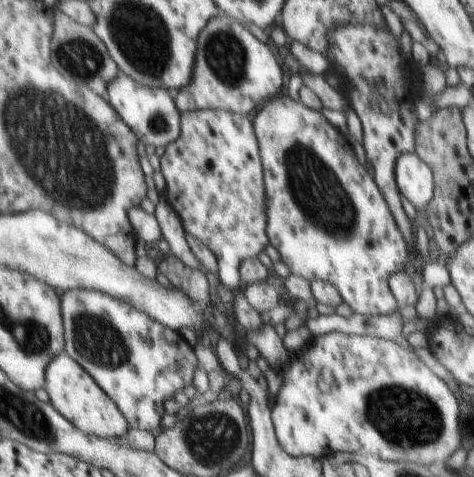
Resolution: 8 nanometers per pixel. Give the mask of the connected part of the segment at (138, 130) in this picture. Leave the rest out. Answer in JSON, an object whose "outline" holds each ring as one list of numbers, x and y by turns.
{"outline":[[121,73,109,85,107,101,144,145,166,147,181,137,182,113,178,110,176,101,172,99,165,87,148,88,148,86,136,83,132,78]]}

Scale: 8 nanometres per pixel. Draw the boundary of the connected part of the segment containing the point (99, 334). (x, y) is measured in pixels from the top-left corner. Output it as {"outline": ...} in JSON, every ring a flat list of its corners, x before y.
{"outline":[[73,289,62,294,62,318,66,326,65,353,106,386,105,394,126,410,130,428,156,428,164,414,164,402,174,398,178,390,193,386,196,356,188,342,132,304,101,291]]}

